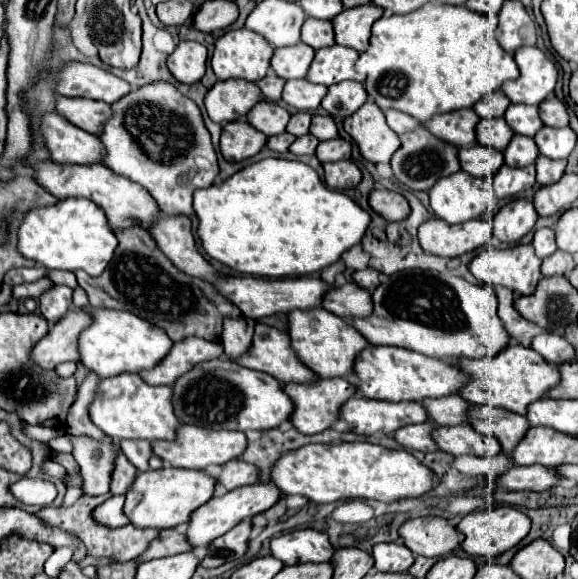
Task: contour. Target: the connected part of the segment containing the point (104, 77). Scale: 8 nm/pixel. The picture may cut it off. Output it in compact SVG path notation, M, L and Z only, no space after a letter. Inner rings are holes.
M70 62L58 72L56 92L70 98L90 98L102 100L106 104L114 104L126 94L130 94L132 86L114 74L108 74L102 68L82 62Z

